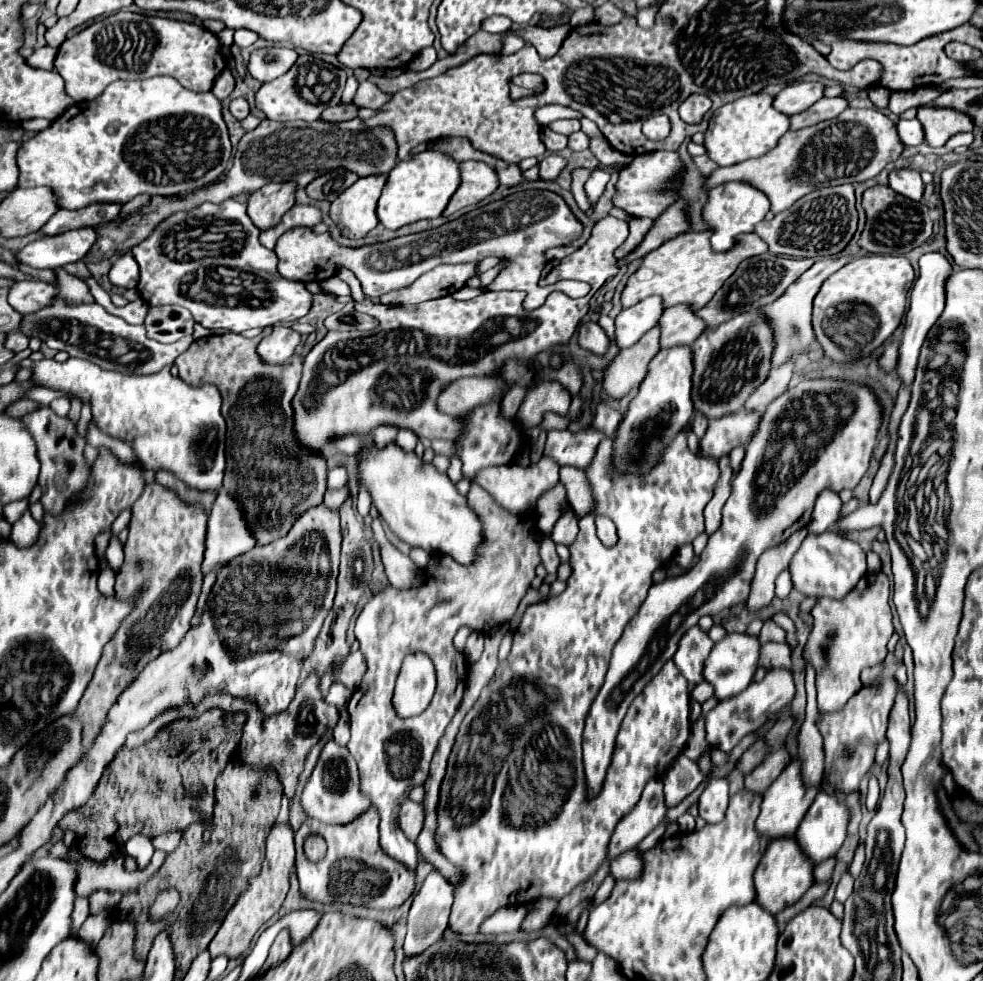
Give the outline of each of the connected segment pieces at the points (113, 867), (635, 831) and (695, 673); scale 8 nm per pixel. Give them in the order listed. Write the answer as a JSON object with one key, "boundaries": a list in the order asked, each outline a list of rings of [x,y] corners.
{"boundaries":[[[[155,850],[149,866],[145,870],[135,870],[135,872],[125,872],[121,852],[113,854],[111,858],[107,858],[101,864],[97,864],[93,860],[79,860],[75,894],[87,898],[91,892],[95,892],[99,888],[111,890],[111,892],[121,892],[121,894],[133,892],[161,868],[161,864],[165,862],[165,856],[167,854],[163,850]]],[[[659,778],[649,780],[635,808],[617,824],[609,846],[609,858],[619,856],[621,852],[635,848],[641,840],[645,840],[663,822],[667,810],[663,782]]],[[[693,626],[681,638],[681,644],[679,644],[673,660],[675,660],[677,668],[681,670],[681,674],[691,684],[699,684],[699,682],[705,680],[703,678],[703,668],[705,668],[705,660],[711,654],[713,646],[715,646],[715,642],[699,626]]]]}

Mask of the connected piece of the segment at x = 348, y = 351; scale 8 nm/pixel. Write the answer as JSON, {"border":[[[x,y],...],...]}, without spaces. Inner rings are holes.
{"border":[[[613,216],[599,220],[593,228],[593,236],[585,242],[585,246],[581,246],[575,254],[563,260],[551,260],[549,264],[555,266],[539,280],[539,286],[547,286],[563,278],[581,280],[591,284],[591,292],[585,298],[577,298],[577,300],[571,300],[561,292],[553,292],[547,296],[545,304],[533,312],[523,308],[523,300],[525,300],[523,292],[491,292],[491,290],[483,290],[477,298],[467,302],[455,300],[453,296],[443,296],[421,304],[403,304],[403,306],[385,306],[371,300],[355,302],[355,308],[359,312],[375,316],[379,320],[379,326],[371,332],[327,332],[327,336],[321,342],[317,342],[313,350],[305,356],[301,386],[293,398],[297,436],[301,436],[301,444],[317,452],[323,452],[323,446],[333,436],[369,434],[373,428],[377,428],[377,424],[397,424],[399,428],[411,428],[417,432],[419,438],[457,440],[465,432],[465,420],[461,416],[449,416],[437,408],[437,398],[447,388],[447,384],[451,384],[461,376],[491,376],[501,372],[505,360],[531,360],[543,350],[567,344],[581,318],[589,312],[589,298],[603,286],[603,282],[609,276],[615,276],[619,272],[617,258],[613,256],[613,252],[625,242],[627,234],[629,234],[629,226],[625,220],[617,220]],[[425,342],[437,344],[437,348],[441,350],[437,350],[437,354],[433,356],[431,350],[425,350]]]}

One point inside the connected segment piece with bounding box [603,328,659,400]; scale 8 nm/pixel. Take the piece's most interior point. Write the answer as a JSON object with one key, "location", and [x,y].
{"location":[627,369]}

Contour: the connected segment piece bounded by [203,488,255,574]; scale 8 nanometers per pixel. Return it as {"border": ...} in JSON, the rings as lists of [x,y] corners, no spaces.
{"border":[[[223,488],[217,492],[217,502],[208,518],[205,546],[203,574],[219,570],[221,564],[255,546],[249,528],[245,528],[245,520],[241,520],[237,502],[231,500]]]}

